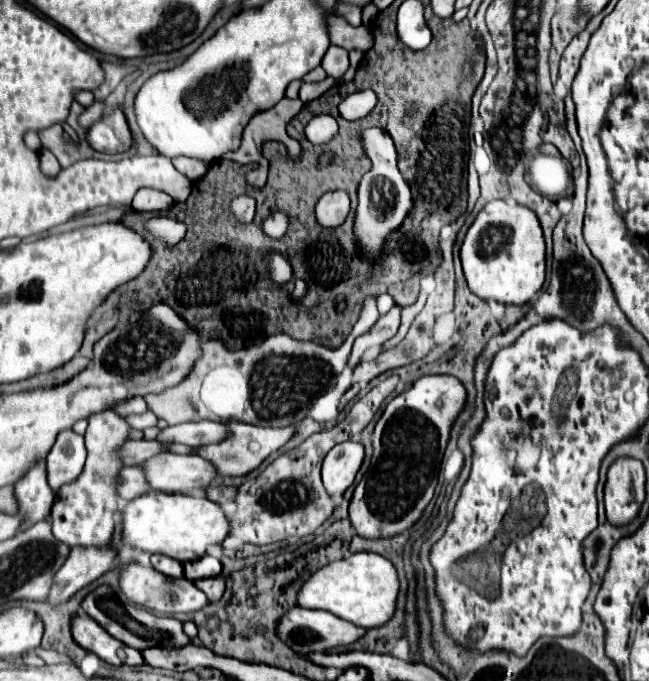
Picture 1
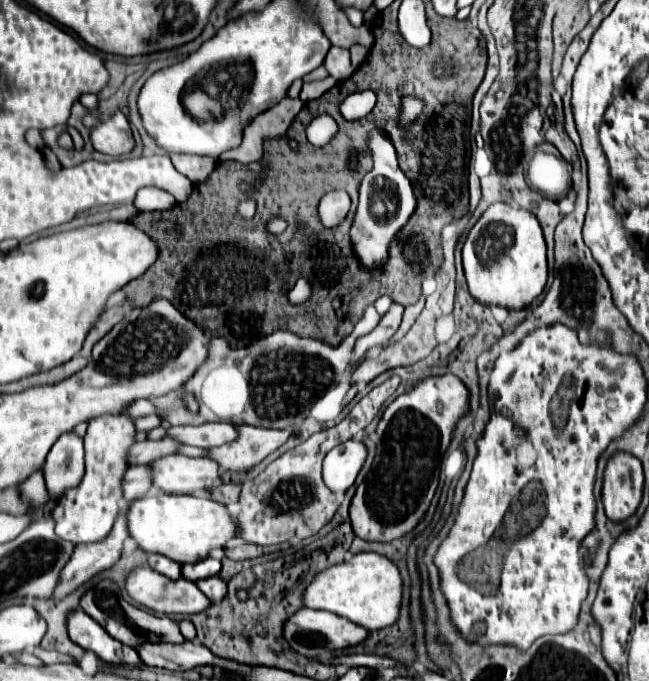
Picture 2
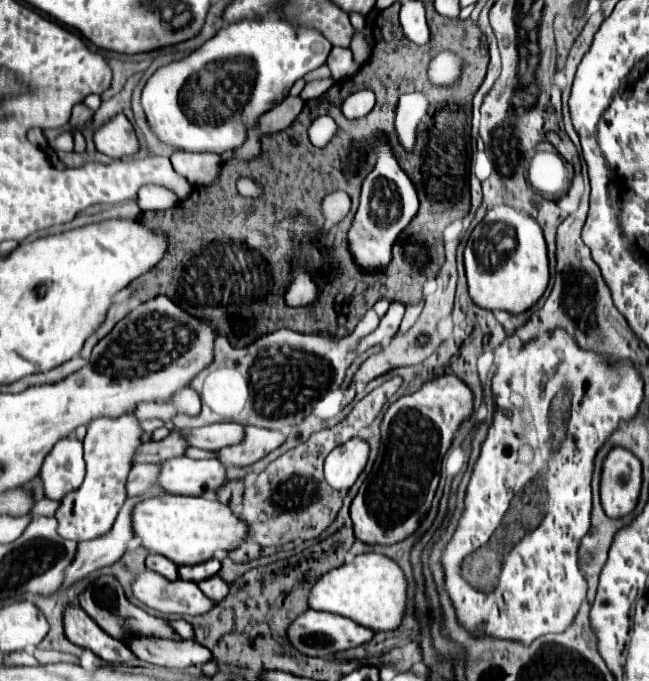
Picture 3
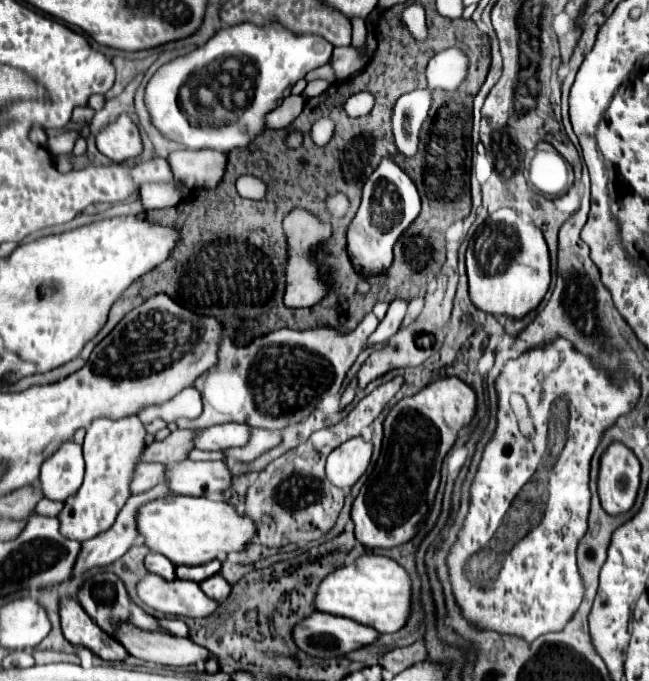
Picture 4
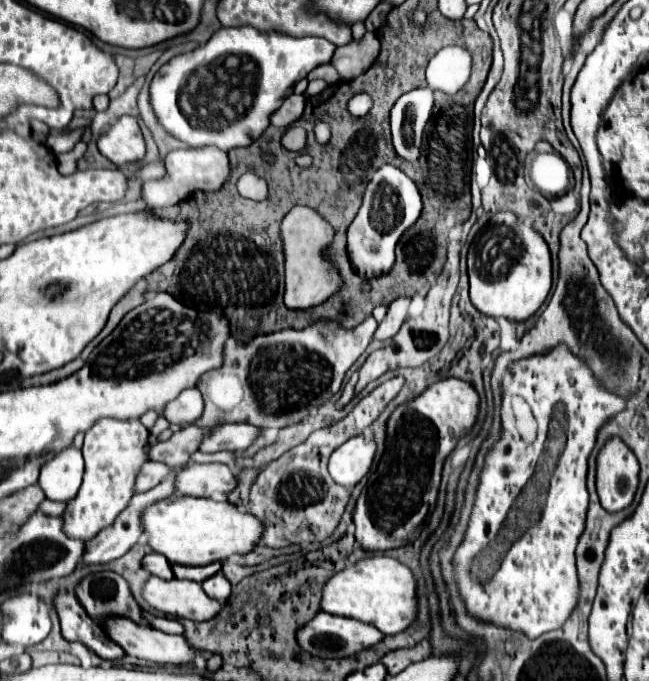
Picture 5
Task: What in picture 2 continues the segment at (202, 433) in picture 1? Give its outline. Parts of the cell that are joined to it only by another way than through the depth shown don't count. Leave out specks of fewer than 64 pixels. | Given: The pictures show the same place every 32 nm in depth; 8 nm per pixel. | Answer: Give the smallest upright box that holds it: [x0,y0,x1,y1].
[166,424,236,448]

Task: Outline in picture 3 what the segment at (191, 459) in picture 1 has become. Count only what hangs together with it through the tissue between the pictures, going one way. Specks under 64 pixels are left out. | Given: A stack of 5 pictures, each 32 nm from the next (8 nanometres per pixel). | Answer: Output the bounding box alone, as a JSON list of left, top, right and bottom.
[156,456,226,498]

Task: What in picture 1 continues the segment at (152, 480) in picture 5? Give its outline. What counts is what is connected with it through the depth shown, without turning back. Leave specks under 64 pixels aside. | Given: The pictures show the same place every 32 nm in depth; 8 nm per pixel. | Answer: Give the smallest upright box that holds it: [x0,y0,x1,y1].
[118,466,148,500]

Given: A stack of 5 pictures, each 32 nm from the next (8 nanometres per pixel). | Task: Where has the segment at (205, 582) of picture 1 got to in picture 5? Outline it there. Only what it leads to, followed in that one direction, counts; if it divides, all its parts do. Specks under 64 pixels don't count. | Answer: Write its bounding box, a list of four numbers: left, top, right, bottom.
[202,572,230,602]

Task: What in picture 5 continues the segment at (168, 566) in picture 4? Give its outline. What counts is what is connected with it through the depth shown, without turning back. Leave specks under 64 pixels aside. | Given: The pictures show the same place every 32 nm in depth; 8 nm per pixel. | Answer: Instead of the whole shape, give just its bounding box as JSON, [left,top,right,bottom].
[142,552,174,580]

